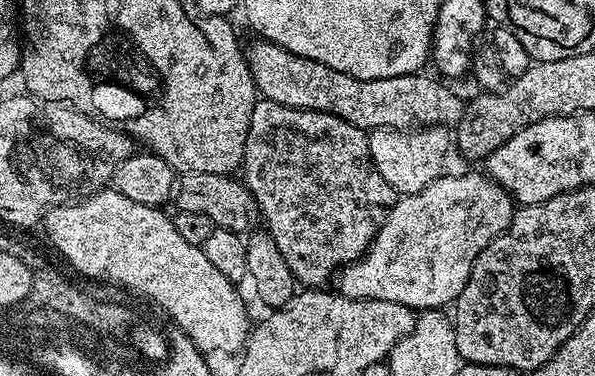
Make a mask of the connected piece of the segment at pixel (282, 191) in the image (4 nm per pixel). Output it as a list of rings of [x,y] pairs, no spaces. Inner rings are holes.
[[[259,99],[254,104],[252,119],[248,123],[248,139],[244,147],[240,173],[244,178],[244,184],[250,188],[255,206],[260,210],[261,220],[262,217],[266,220],[266,225],[264,225],[265,232],[269,233],[271,239],[276,243],[280,255],[284,255],[284,263],[288,263],[295,282],[302,287],[325,286],[327,284],[325,281],[330,276],[331,280],[343,267],[359,260],[366,250],[369,249],[370,243],[374,239],[374,234],[378,232],[379,222],[394,206],[396,200],[395,191],[388,183],[388,179],[384,179],[384,175],[380,175],[380,171],[376,171],[374,161],[370,158],[370,139],[367,130],[358,129],[352,123],[348,123],[336,115],[328,115],[324,111],[293,109],[292,107],[284,107],[280,103],[265,99]]]

